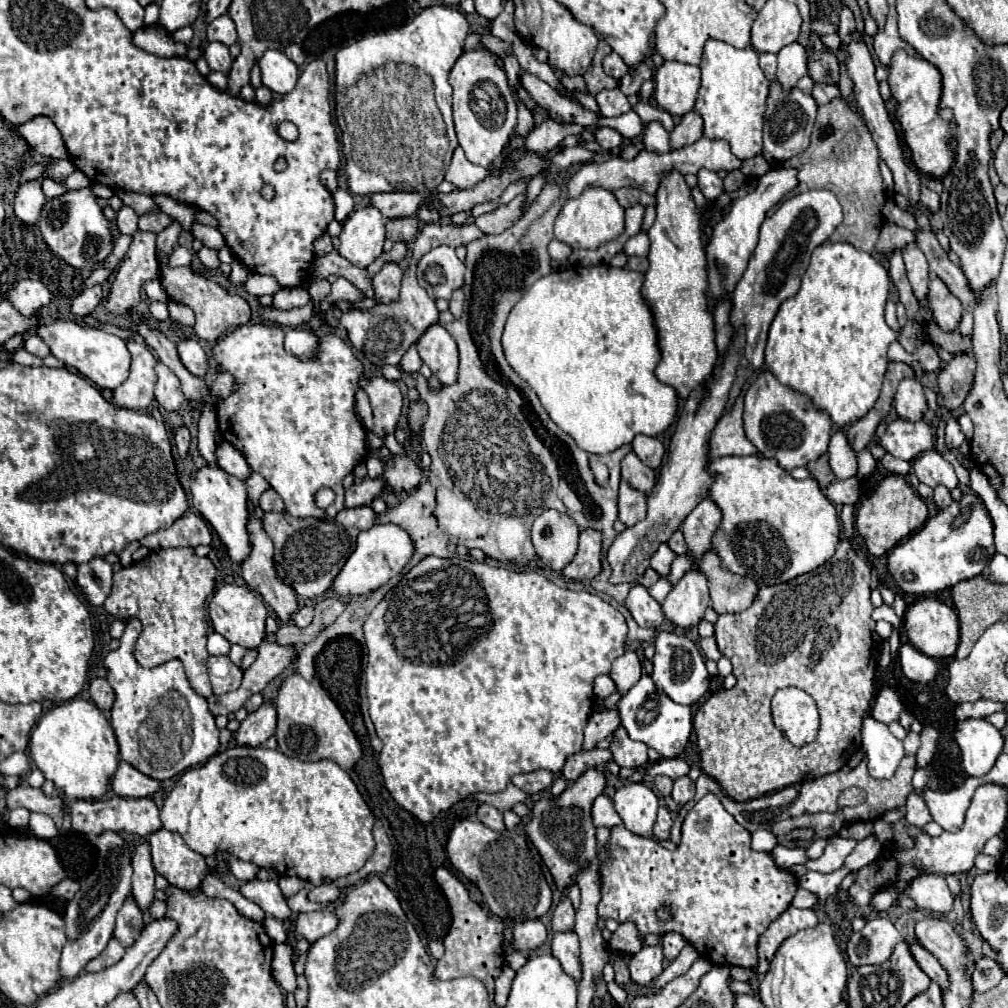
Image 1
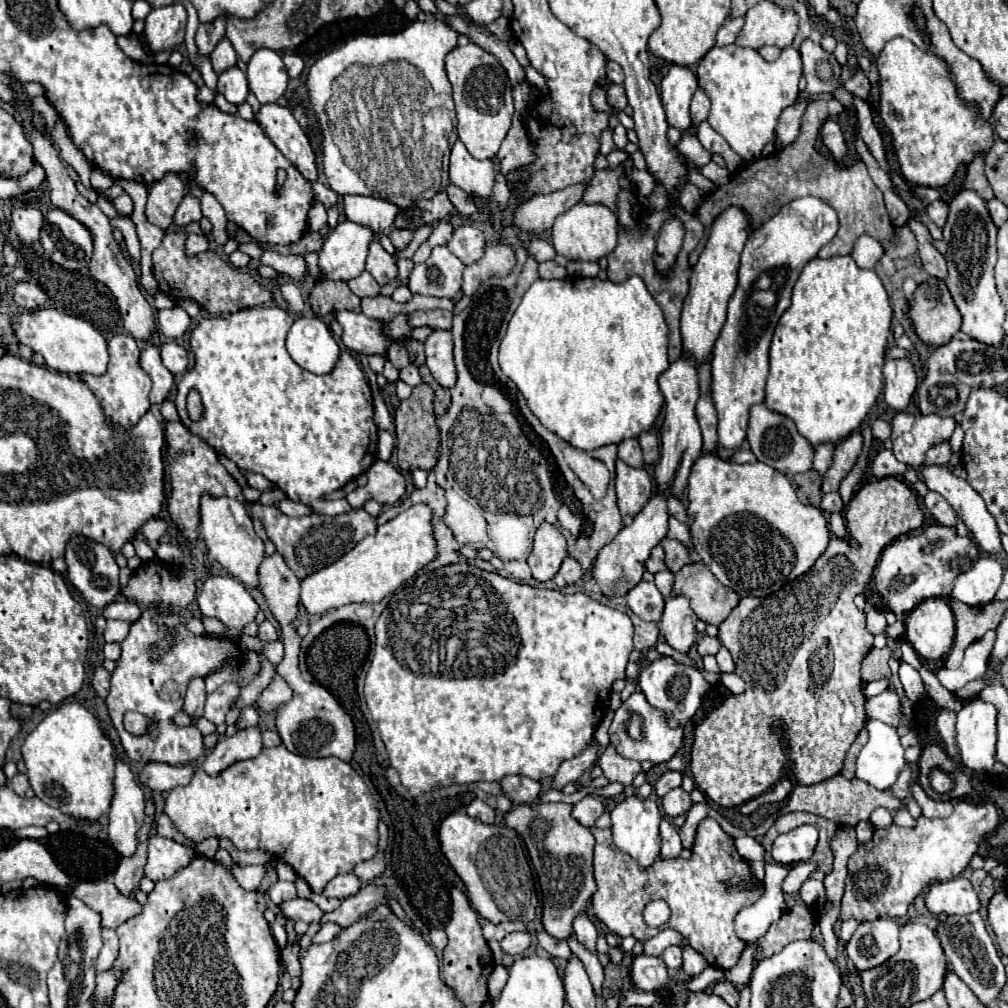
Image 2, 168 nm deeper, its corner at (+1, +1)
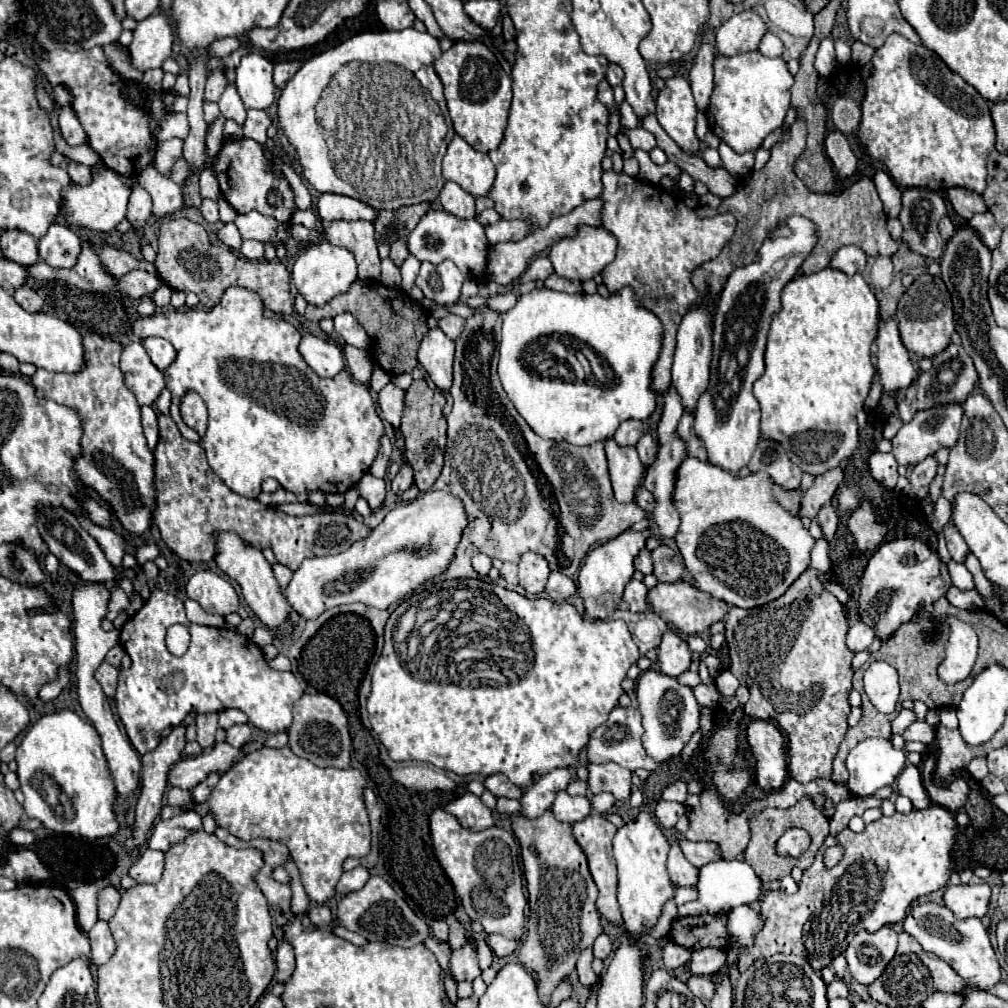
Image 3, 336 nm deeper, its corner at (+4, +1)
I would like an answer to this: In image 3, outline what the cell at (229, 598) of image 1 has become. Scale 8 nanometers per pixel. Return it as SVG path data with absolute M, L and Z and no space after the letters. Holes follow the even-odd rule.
M209 570L193 574L185 586L185 592L209 614L225 616L229 612L237 612L239 608L239 596L235 588L225 578Z

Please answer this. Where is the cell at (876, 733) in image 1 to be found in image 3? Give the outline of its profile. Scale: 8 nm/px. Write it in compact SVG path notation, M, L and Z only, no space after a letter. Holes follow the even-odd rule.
M867 738L859 742L847 756L849 782L853 794L873 794L875 790L893 784L905 768L905 752L895 750L889 740Z

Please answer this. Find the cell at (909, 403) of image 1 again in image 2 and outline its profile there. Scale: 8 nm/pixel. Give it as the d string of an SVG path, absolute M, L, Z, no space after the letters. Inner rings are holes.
M886 360L884 378L886 378L886 386L884 386L886 404L894 408L896 412L906 410L918 386L918 378L912 368L912 362L910 360Z

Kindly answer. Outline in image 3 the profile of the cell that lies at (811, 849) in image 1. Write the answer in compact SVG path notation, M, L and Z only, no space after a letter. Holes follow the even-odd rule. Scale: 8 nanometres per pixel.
M733 908L727 916L727 928L729 934L737 938L737 948L733 952L727 952L727 964L733 964L745 946L749 946L755 938L755 934L761 930L763 918L755 908Z

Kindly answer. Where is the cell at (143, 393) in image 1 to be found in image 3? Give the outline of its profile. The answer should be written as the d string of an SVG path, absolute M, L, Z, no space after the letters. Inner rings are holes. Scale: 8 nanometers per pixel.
M85 334L83 344L85 344L85 368L81 372L59 374L59 372L37 370L29 382L33 384L39 398L53 400L57 404L73 408L77 416L81 416L83 436L81 436L81 456L73 464L75 476L83 482L83 486L91 488L101 500L105 500L111 506L111 518L117 526L121 526L131 536L143 536L153 522L153 508L155 508L155 496L157 496L157 490L153 488L155 460L143 436L139 404L135 396L125 388L123 374L119 370L119 356L123 346L119 342L105 340L97 334Z

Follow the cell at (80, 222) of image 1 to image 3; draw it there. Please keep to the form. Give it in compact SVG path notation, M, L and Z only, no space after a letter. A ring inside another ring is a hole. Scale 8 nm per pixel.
M51 224L39 240L39 258L53 268L71 268L81 252L79 236L65 224Z

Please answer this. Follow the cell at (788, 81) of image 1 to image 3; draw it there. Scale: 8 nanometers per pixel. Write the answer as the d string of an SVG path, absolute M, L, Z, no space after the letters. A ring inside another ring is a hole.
M757 50L731 58L717 56L715 88L705 110L711 130L737 154L757 150L763 138L783 124L783 118L789 110L791 86L793 76L789 74L787 62L783 58L767 58Z

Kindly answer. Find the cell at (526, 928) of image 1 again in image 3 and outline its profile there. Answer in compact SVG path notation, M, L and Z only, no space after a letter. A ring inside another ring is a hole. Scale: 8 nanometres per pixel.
M487 934L487 944L489 944L489 948L493 950L493 954L497 958L511 956L517 950L517 946L519 946L517 940L509 940L509 938L501 936L501 934Z

